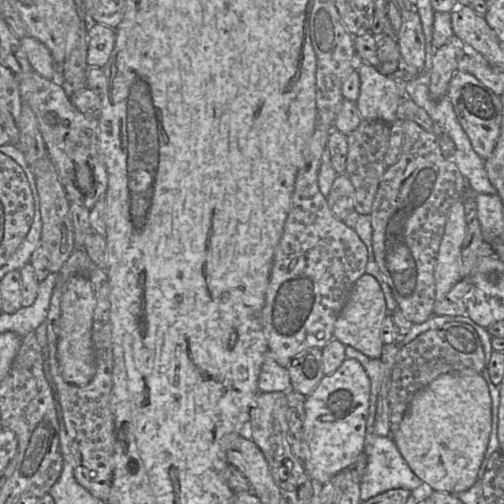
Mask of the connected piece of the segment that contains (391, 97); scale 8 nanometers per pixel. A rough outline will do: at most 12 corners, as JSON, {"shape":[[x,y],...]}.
{"shape":[[369,64],[357,73],[362,119],[388,125],[406,98],[401,82]]}

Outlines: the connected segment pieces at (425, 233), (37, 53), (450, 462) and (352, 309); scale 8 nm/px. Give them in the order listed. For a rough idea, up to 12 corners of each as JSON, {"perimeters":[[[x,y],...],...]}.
{"perimeters":[[[400,120],[370,213],[372,249],[413,324],[466,179],[436,134]],[[20,42],[33,70],[62,86],[61,66],[47,46]],[[443,374],[393,440],[435,492],[469,490],[492,431],[481,374]],[[378,281],[355,282],[334,339],[381,358],[387,315]]]}

